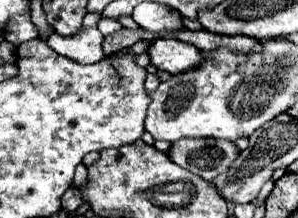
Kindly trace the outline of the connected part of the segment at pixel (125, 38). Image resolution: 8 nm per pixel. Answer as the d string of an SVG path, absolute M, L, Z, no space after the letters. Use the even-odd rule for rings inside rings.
M124 29L120 33L114 33L114 35L108 35L104 37L104 43L102 43L102 49L104 49L104 55L112 55L120 49L126 49L126 47L132 47L136 41L142 41L142 39L150 39L154 41L156 37L148 31L130 31L130 29Z

